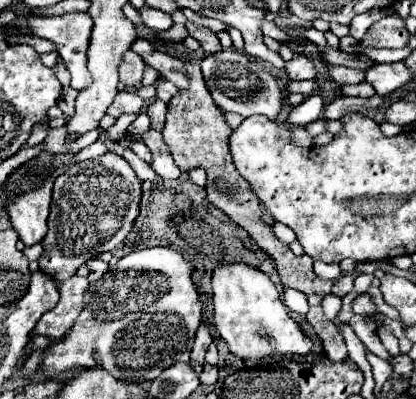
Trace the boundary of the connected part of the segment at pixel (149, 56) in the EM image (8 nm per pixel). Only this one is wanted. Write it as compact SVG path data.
M137 38L135 44L131 46L131 50L135 50L145 64L149 64L159 71L167 80L173 82L179 89L187 89L189 87L188 79L175 79L174 72L183 72L184 62L177 57L156 50L155 46L145 40L145 38Z

